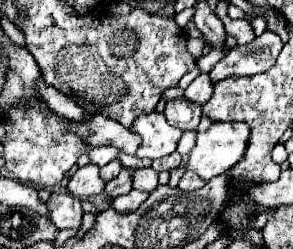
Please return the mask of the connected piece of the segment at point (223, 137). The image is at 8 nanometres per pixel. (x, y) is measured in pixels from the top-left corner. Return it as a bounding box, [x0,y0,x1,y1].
[186,123,248,181]

